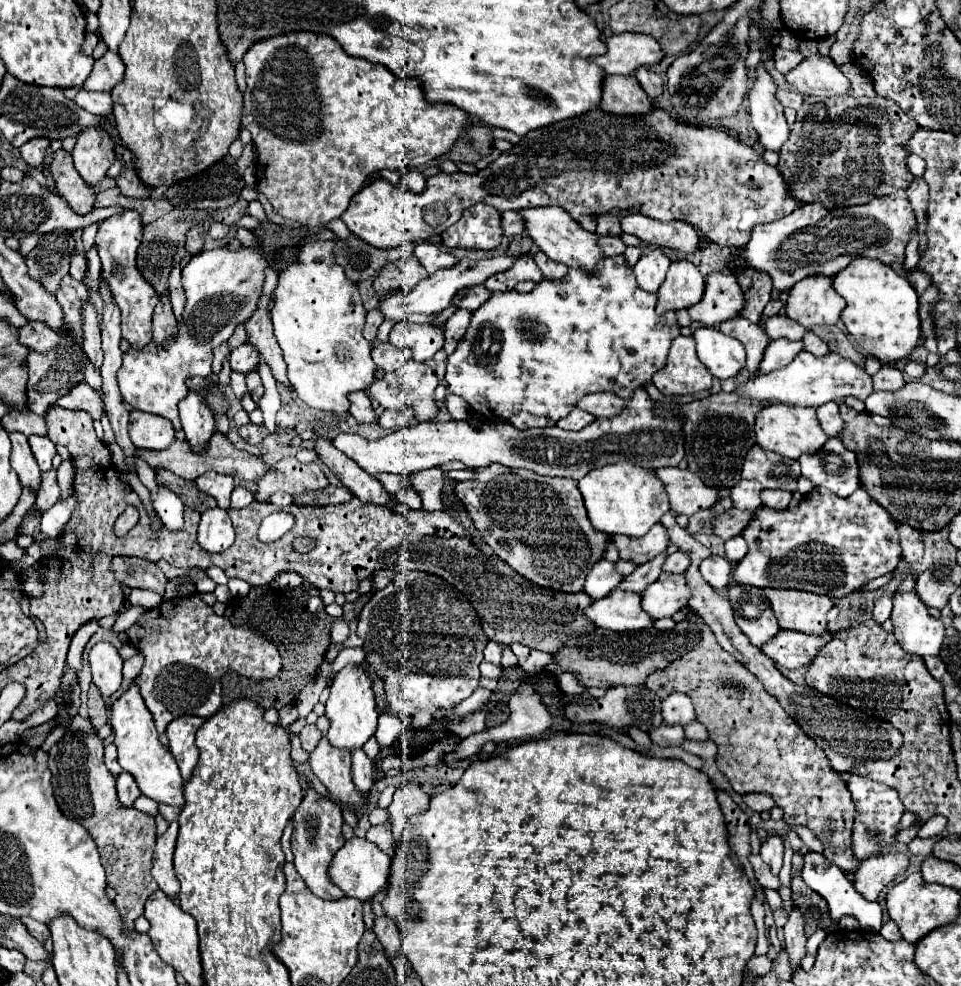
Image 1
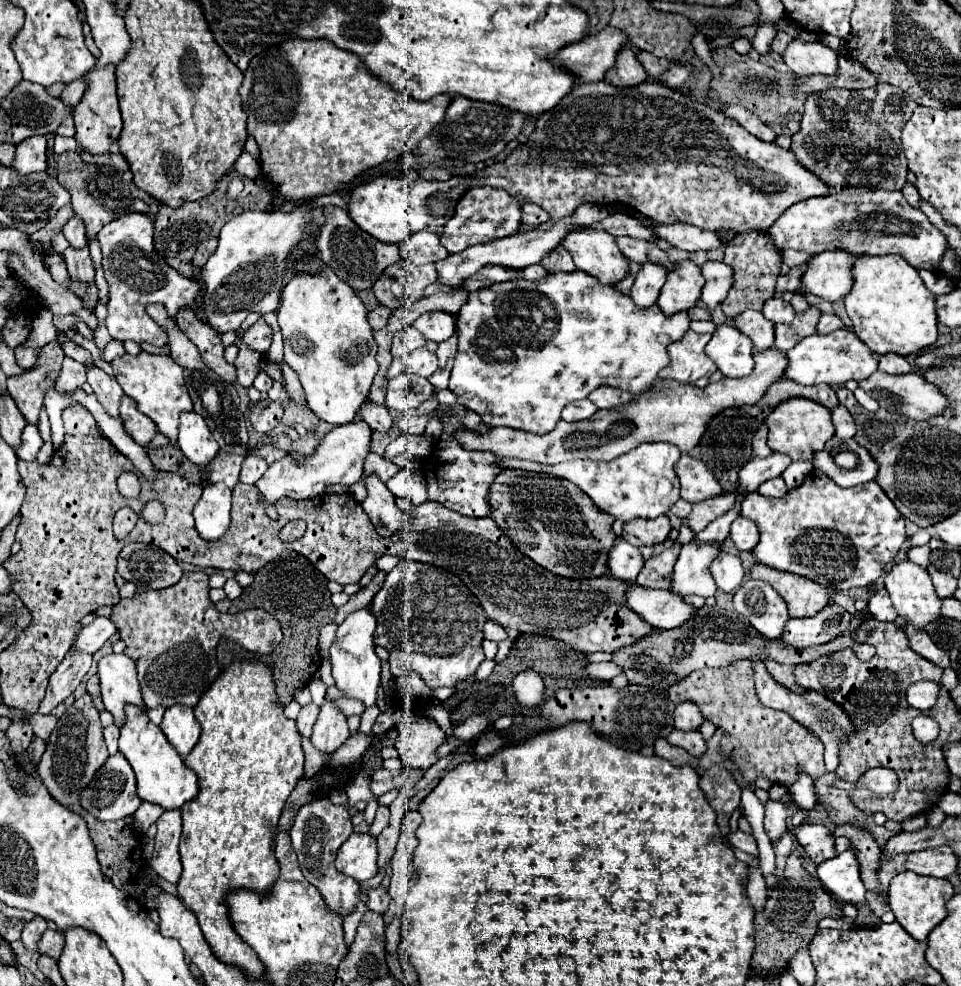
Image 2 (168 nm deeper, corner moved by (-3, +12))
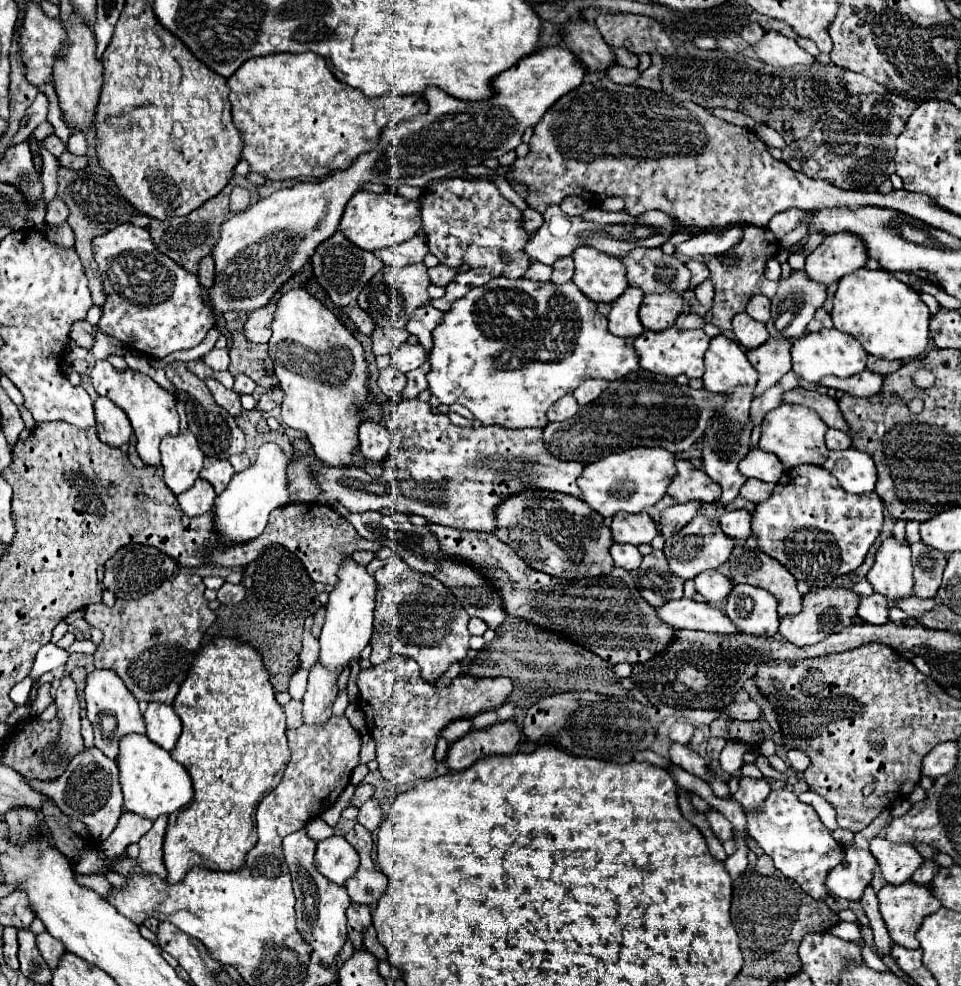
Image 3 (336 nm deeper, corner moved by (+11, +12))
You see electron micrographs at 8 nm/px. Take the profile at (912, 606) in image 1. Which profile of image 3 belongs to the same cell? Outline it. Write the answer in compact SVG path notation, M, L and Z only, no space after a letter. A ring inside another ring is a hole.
M894 536L886 538L878 548L874 566L866 578L874 586L874 592L886 596L890 602L896 602L898 598L910 598L914 588L910 544L898 542Z

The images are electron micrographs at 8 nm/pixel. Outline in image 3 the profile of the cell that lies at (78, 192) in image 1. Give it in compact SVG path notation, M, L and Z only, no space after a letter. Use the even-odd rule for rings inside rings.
M96 166L96 170L66 170L66 168L60 168L58 172L58 196L68 204L70 208L70 216L68 216L68 224L72 226L74 234L76 234L76 252L84 264L84 270L86 270L86 276L90 280L90 290L92 290L92 298L94 298L94 304L96 306L102 306L106 296L104 296L104 290L102 290L102 280L100 280L100 274L98 274L98 266L94 262L94 256L92 256L92 240L96 236L102 236L106 234L108 230L114 230L116 226L124 224L130 220L134 208L120 196L116 184L112 182L110 174Z

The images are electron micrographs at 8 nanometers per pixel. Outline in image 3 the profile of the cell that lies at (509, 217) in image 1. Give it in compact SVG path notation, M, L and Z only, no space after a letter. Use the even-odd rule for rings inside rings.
M528 208L528 210L522 214L522 218L524 218L524 226L526 226L526 230L528 230L530 234L534 234L534 232L542 226L542 222L544 222L542 214L540 214L538 210L534 210L534 208Z

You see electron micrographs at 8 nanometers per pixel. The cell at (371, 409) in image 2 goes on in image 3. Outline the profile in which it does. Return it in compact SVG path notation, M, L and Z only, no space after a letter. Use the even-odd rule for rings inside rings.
M364 422L360 430L360 452L370 462L382 462L390 448L390 432L382 424Z

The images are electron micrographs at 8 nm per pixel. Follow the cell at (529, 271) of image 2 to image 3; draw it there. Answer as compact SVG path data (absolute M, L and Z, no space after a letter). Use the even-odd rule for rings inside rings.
M534 262L530 266L530 272L526 272L526 280L532 280L532 282L550 282L550 276L552 276L552 268L546 266L546 264L540 264L540 262Z

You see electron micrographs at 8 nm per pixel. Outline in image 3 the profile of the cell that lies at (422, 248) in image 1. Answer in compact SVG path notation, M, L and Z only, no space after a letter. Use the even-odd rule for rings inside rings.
M414 236L398 246L392 248L382 248L374 252L384 264L394 266L394 268L402 268L408 264L418 264L424 260L424 256L428 254L428 246L426 246L426 238L424 236Z

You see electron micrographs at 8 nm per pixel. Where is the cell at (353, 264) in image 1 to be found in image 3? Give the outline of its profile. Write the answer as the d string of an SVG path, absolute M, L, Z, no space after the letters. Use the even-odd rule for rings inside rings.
M336 232L332 238L328 238L326 242L322 242L322 246L318 246L314 258L312 258L312 268L314 268L314 276L318 280L318 284L326 290L326 294L330 296L330 300L336 306L348 306L354 304L360 290L364 288L364 284L382 268L384 264L378 262L378 258L372 252L360 250L358 246L354 246L344 234Z

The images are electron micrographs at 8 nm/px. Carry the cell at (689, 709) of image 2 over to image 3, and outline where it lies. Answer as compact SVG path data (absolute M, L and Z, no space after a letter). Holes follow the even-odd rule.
M678 722L670 728L670 738L678 744L688 744L690 738L692 738L692 732L694 732L694 726L688 724L688 722Z

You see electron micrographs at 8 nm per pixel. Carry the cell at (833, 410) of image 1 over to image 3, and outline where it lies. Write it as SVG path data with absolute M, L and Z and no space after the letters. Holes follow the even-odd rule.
M830 428L826 432L826 446L828 446L828 450L848 450L848 448L852 448L852 440L846 434L842 434L840 430Z

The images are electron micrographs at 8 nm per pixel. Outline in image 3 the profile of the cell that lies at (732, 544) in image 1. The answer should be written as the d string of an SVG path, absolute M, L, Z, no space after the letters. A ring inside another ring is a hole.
M732 510L720 516L720 526L738 544L744 544L746 538L750 536L750 514L748 510Z

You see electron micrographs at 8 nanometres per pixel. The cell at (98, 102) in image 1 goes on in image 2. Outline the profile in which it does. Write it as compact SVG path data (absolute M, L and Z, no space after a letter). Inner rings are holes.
M78 78L78 80L70 82L70 84L64 88L62 98L64 98L70 106L78 106L78 102L82 100L82 96L84 96L86 88L88 88L88 82L86 82L84 78Z

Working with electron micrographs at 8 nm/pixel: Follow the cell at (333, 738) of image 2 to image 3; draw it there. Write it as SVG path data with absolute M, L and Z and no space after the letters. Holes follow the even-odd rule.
M320 662L310 668L308 674L308 692L304 694L304 724L322 724L332 716L332 704L338 694L338 670L328 670Z

